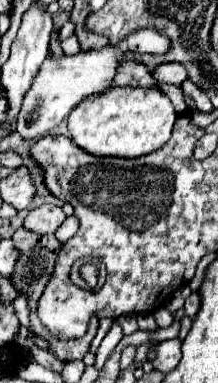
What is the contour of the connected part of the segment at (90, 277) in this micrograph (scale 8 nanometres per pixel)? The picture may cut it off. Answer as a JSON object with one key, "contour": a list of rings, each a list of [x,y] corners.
{"contour":[[[82,264],[80,266],[80,276],[86,280],[86,284],[90,288],[94,288],[96,282],[98,282],[98,268],[94,264]]]}

